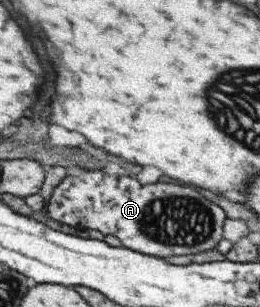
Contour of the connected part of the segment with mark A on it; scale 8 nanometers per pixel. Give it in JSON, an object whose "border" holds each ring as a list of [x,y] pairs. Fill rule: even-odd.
{"border":[[[81,169],[78,176],[65,175],[53,188],[46,200],[46,212],[60,222],[76,229],[91,228],[101,234],[111,234],[120,240],[123,247],[141,254],[166,257],[195,254],[215,248],[222,238],[224,210],[199,192],[185,186],[165,182],[140,184],[135,177],[103,173],[102,170]]]}

